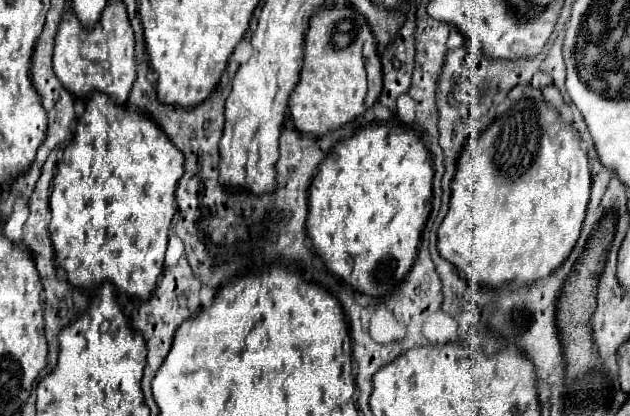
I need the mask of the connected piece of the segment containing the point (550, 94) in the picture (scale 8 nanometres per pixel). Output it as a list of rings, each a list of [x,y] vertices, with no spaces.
[[[549,85],[549,87],[545,87],[543,89],[543,99],[545,99],[545,103],[549,103],[553,109],[561,109],[563,107],[563,97],[561,97],[561,93],[559,93],[559,89],[555,87],[555,85]]]

